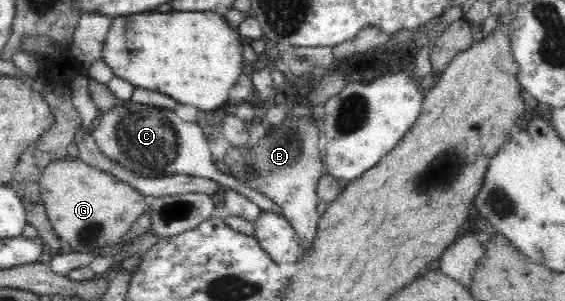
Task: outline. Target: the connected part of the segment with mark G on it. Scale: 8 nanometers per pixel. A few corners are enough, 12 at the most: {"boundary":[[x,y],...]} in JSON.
{"boundary":[[65,155],[39,194],[70,252],[114,258],[149,210],[132,185]]}

